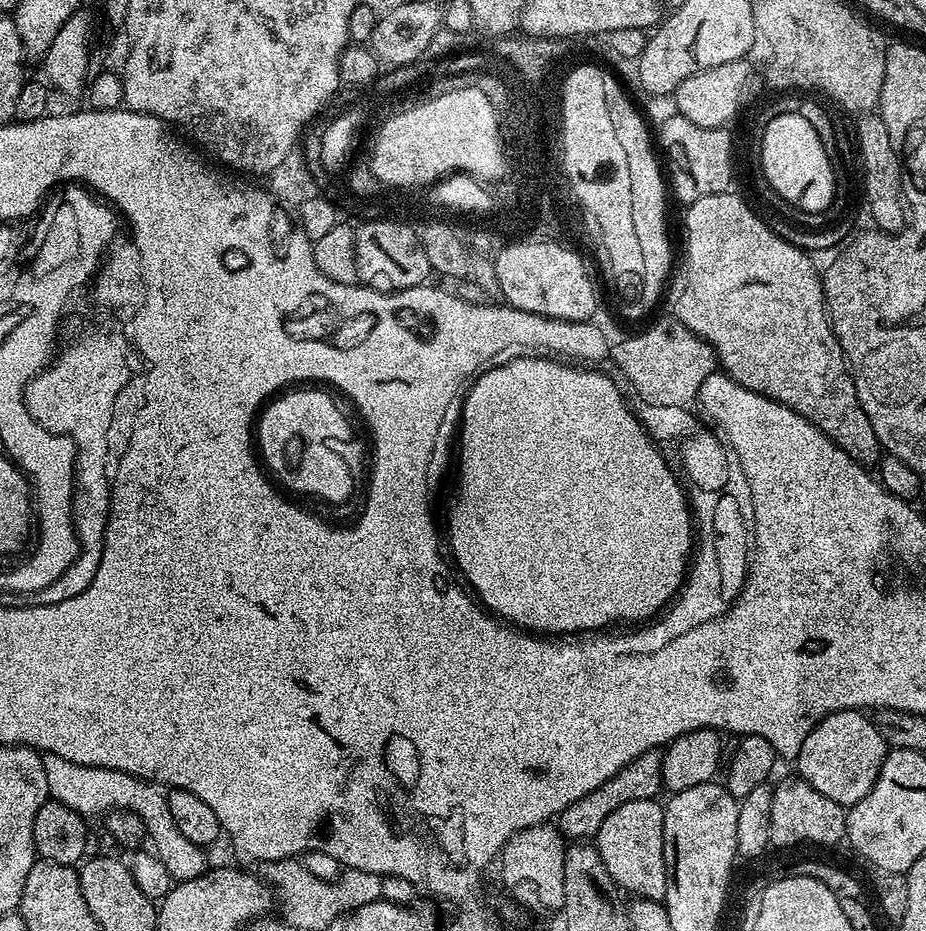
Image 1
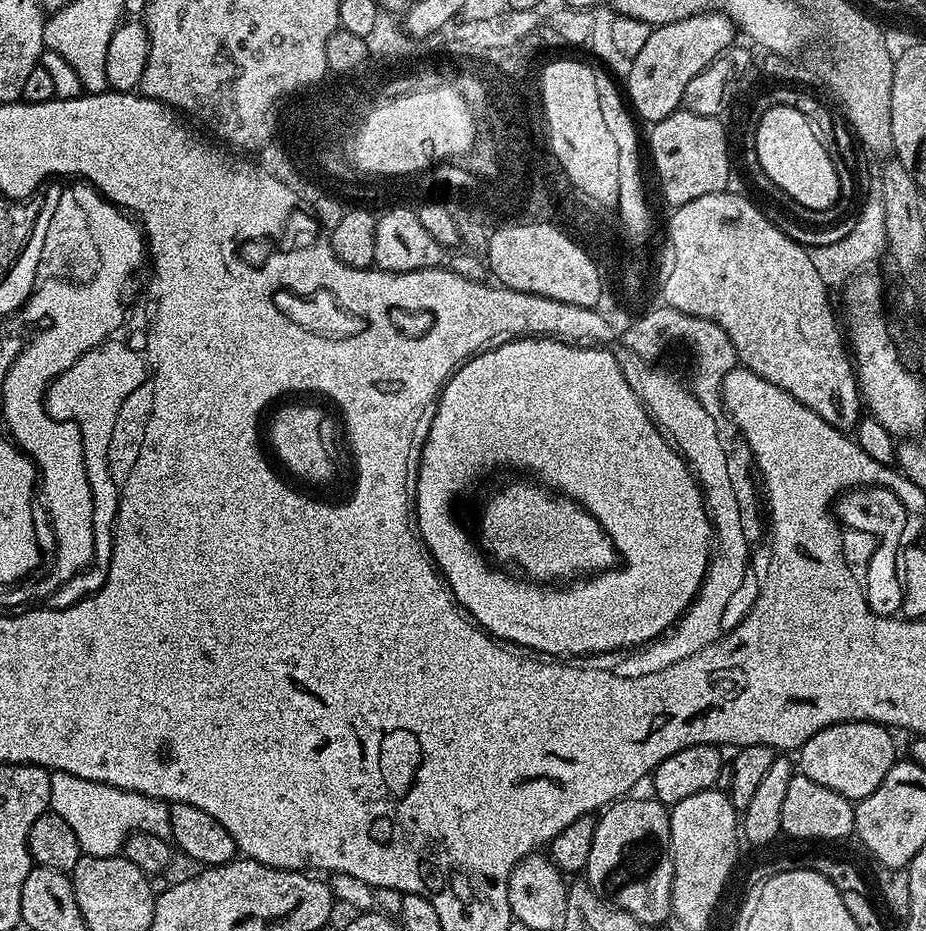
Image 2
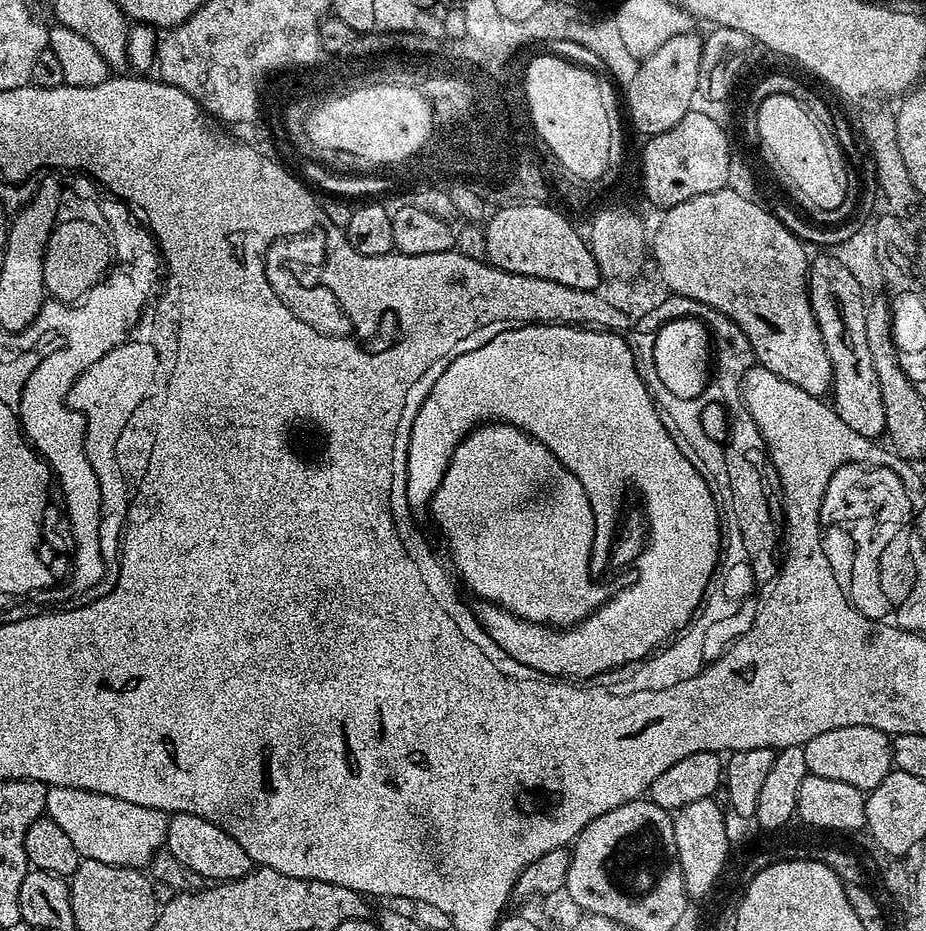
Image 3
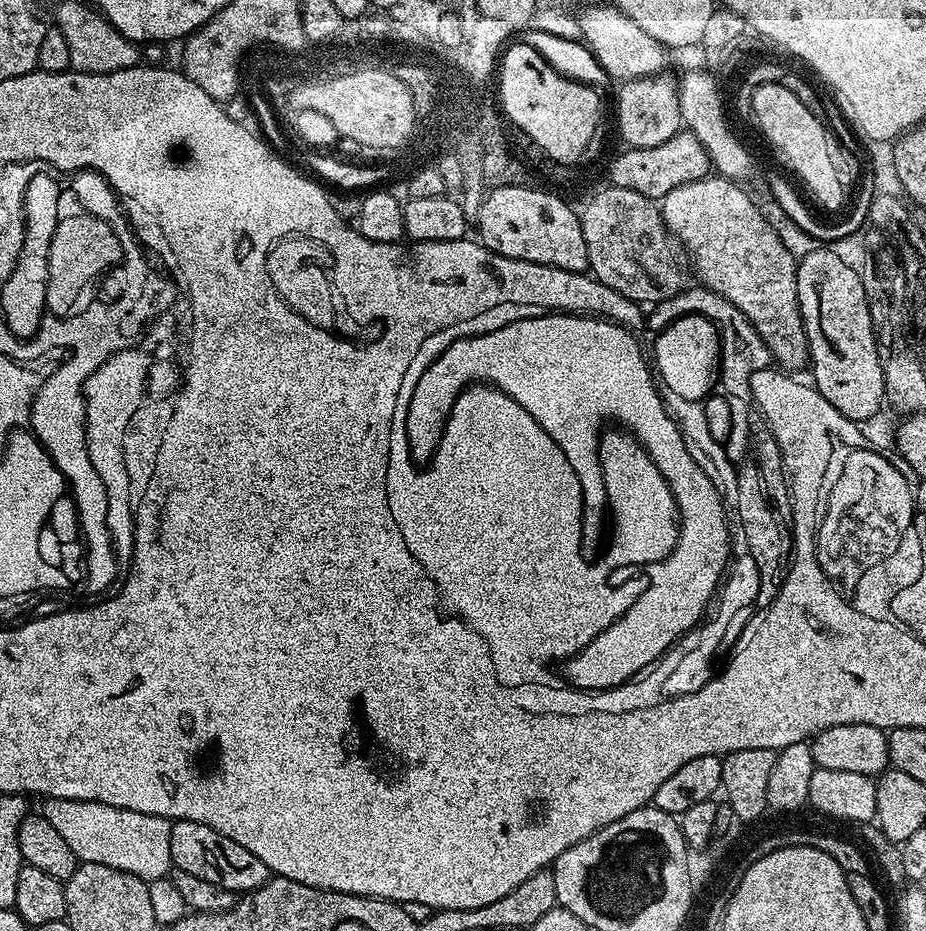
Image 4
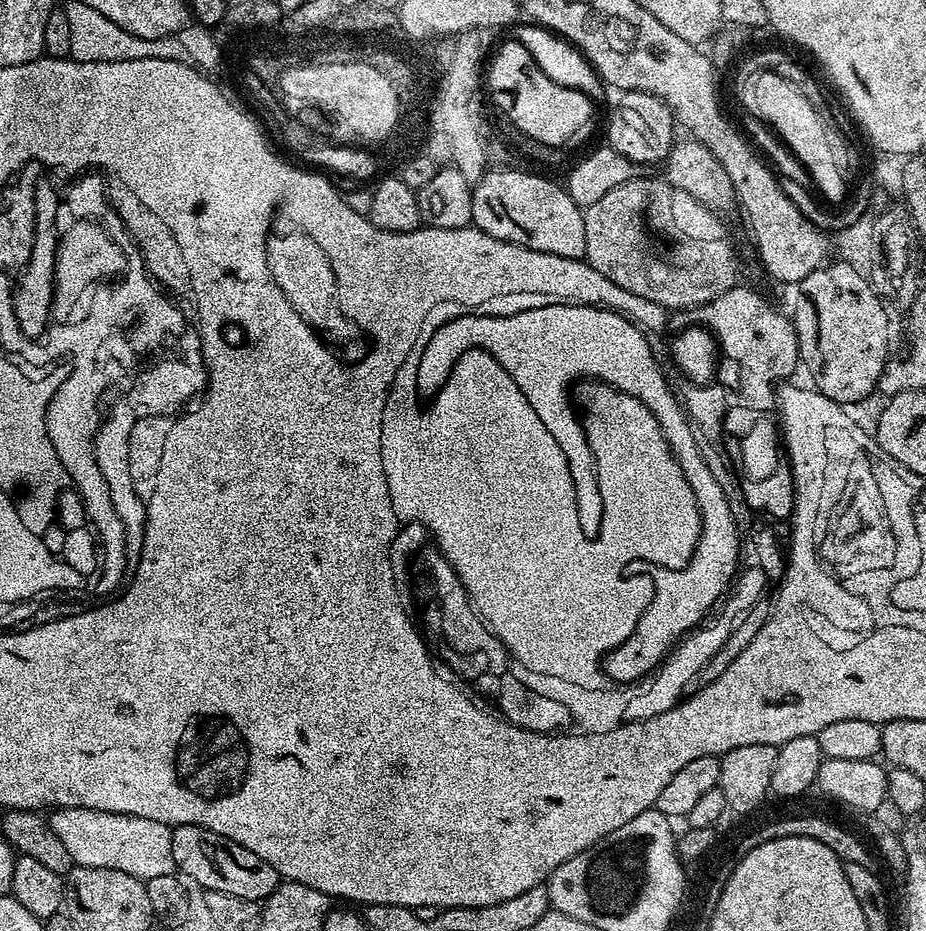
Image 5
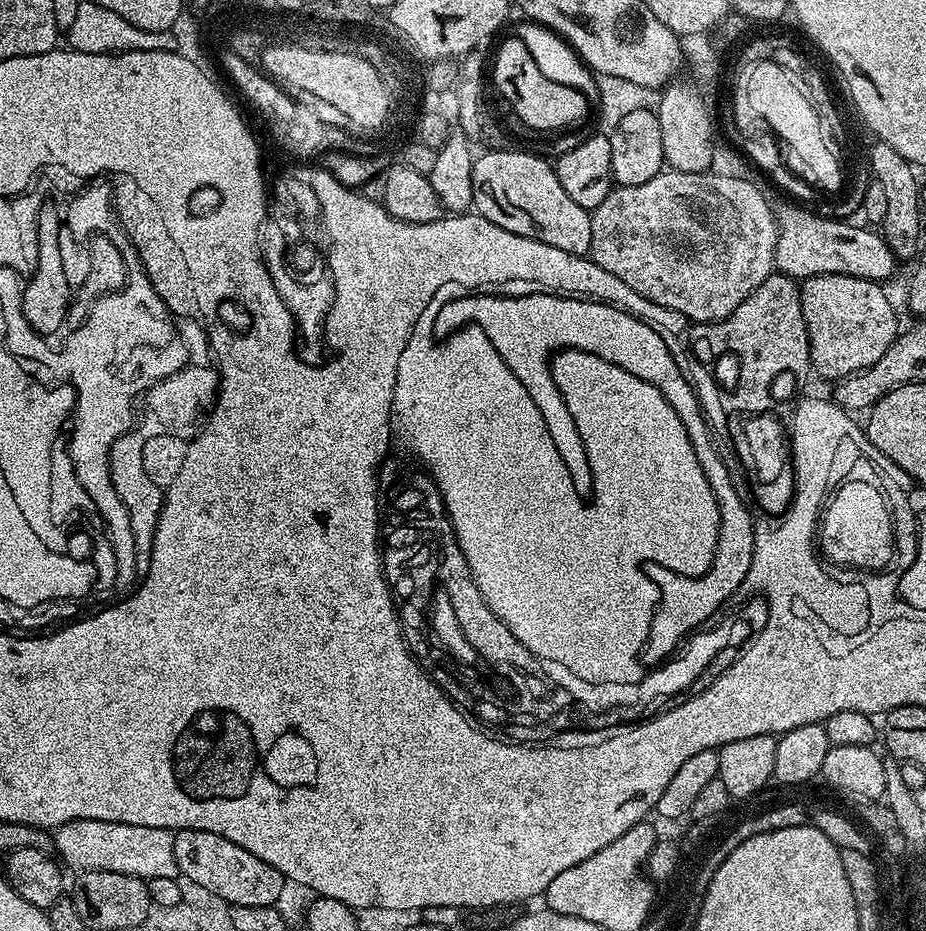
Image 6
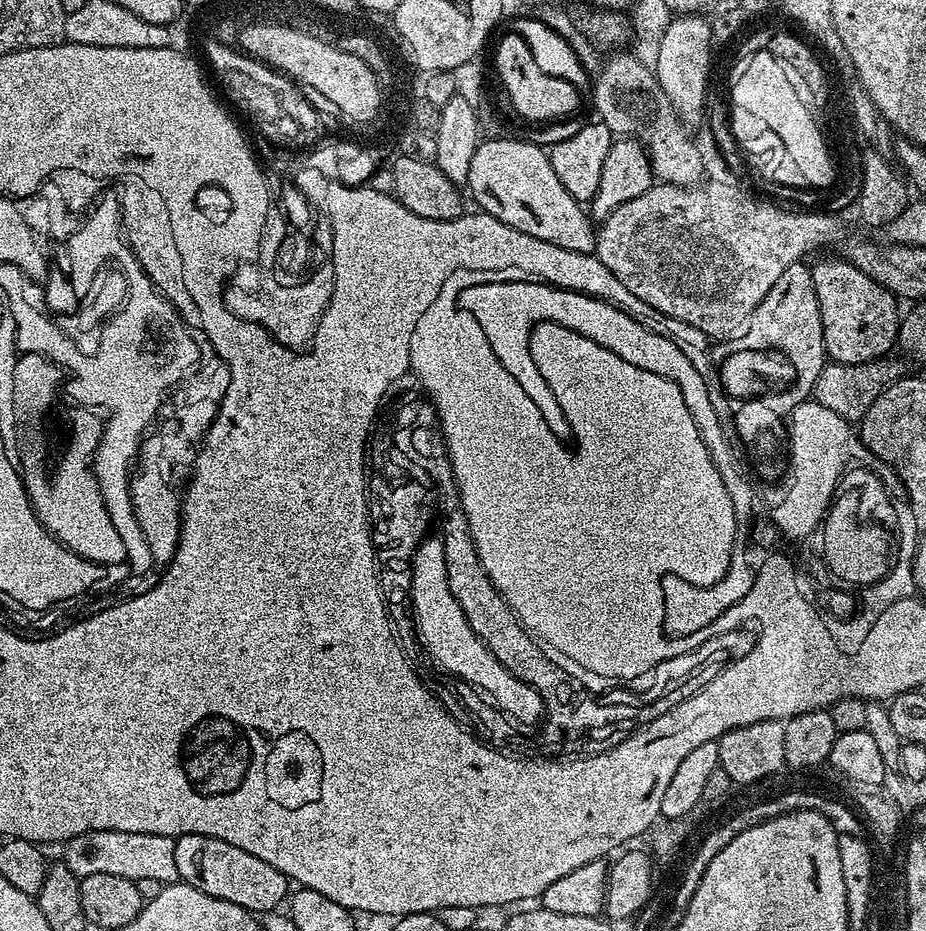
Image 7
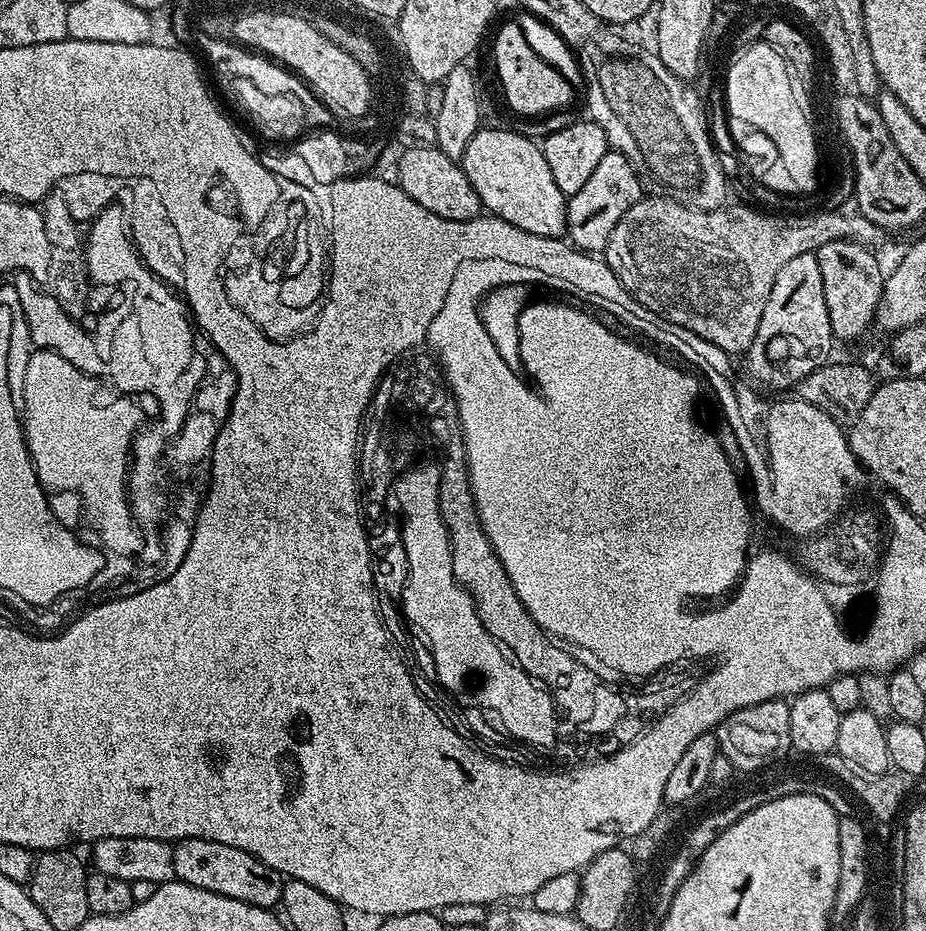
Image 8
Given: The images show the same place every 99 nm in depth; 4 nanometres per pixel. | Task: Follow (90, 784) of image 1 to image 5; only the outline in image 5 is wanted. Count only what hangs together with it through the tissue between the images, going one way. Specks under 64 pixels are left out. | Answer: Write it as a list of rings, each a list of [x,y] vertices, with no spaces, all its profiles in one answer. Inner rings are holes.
[[[57,808],[48,816],[48,821],[54,834],[58,834],[60,841],[66,845],[73,865],[81,868],[122,870],[122,874],[130,874],[142,881],[176,872],[172,828],[162,822],[154,822],[154,818],[138,818],[130,814],[114,814],[89,808]]]

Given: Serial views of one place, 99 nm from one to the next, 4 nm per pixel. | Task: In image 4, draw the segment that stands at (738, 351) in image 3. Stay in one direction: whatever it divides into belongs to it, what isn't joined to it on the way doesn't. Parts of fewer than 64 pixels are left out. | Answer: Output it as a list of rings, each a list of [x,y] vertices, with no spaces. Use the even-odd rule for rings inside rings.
[[[703,286],[685,287],[683,291],[674,294],[672,297],[666,298],[664,301],[658,301],[651,305],[650,311],[646,316],[646,328],[647,331],[652,331],[652,334],[657,334],[663,331],[664,328],[674,323],[676,319],[682,318],[684,315],[702,315],[706,319],[710,319],[716,324],[717,330],[720,332],[720,340],[726,340],[726,342],[720,342],[720,344],[726,344],[726,348],[720,348],[720,350],[726,350],[726,352],[720,352],[720,364],[718,376],[732,376],[736,370],[740,370],[746,362],[744,360],[756,360],[758,354],[770,354],[770,350],[766,346],[766,342],[762,342],[762,338],[758,334],[758,330],[752,323],[746,318],[746,314],[742,314],[742,310],[738,310],[738,306],[734,306],[734,302],[728,302],[726,298],[722,298],[722,294],[717,292],[711,292],[708,288]],[[732,340],[742,340],[746,342],[748,350],[740,360],[738,358],[732,358],[730,352],[728,352],[728,344]]]

